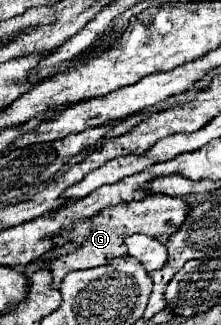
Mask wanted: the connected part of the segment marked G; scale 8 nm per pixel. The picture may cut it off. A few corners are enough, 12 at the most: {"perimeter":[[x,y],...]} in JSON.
{"perimeter":[[148,195],[102,209],[58,245],[52,259],[52,287],[76,269],[126,257],[126,237],[166,243],[190,213],[180,197]]}

